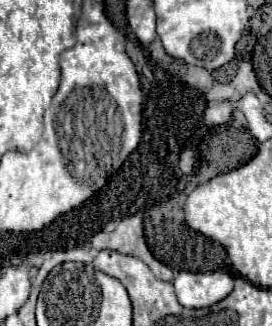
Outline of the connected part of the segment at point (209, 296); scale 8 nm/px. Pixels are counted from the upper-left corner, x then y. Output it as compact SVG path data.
M181 271L173 281L175 295L183 307L211 307L233 291L233 277L227 271L191 273Z

